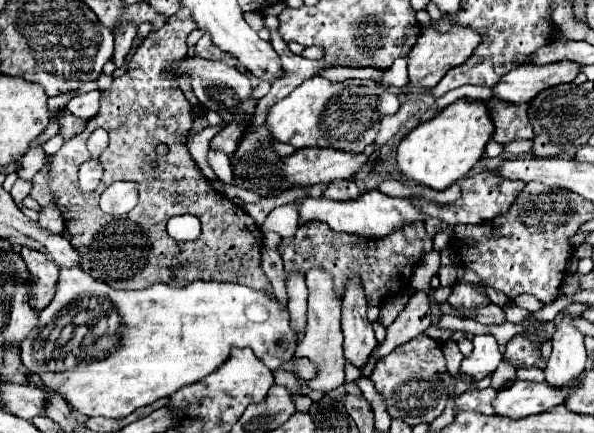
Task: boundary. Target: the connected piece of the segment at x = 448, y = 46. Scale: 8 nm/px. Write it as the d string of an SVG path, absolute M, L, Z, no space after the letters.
M452 25L450 31L436 31L436 29L424 29L420 39L416 41L416 45L412 47L410 55L408 55L408 75L410 75L410 91L428 91L432 89L432 85L436 85L442 75L448 73L448 69L466 63L466 59L470 59L472 51L480 45L482 35L478 35L478 31L474 31L472 27L462 27L462 25Z

